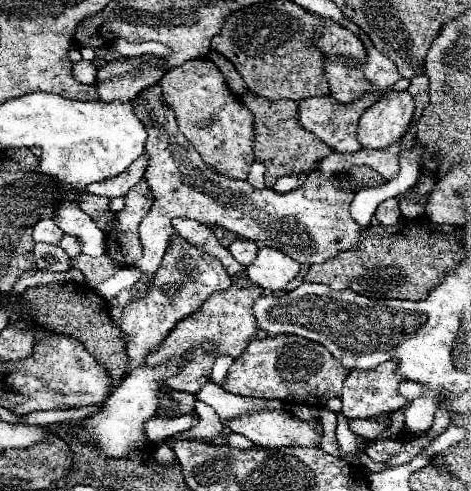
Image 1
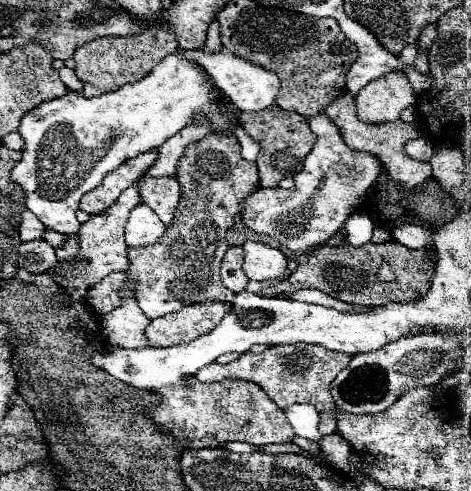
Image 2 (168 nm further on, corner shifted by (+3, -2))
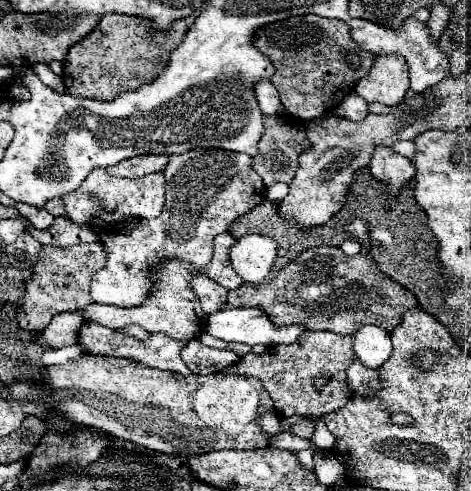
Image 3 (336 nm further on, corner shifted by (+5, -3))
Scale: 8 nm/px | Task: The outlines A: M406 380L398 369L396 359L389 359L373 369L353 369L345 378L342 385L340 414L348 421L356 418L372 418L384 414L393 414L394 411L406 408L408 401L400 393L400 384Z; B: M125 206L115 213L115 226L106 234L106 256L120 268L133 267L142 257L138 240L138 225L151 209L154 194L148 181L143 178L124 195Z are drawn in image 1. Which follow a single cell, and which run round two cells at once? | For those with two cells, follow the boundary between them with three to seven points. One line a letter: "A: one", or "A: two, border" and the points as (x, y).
A: one
B: one

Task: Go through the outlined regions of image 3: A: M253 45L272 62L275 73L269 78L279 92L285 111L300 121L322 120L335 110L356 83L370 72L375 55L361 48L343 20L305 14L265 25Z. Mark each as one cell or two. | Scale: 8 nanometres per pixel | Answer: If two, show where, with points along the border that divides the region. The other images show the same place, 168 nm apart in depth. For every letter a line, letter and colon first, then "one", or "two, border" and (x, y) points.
A: one

